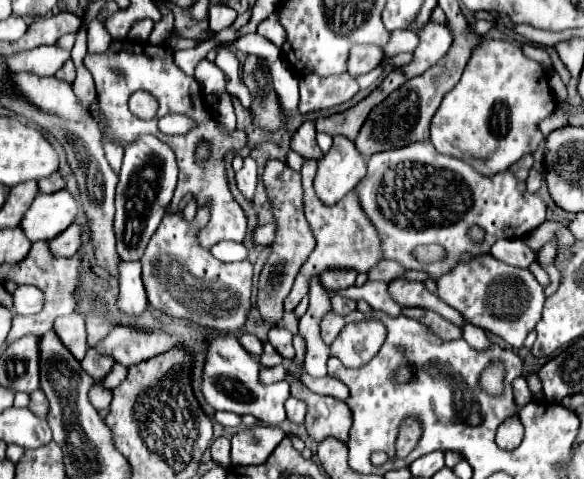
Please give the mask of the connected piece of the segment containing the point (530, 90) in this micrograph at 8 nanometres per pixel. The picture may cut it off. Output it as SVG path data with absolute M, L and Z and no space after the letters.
M482 39L468 61L462 81L446 93L432 117L430 141L438 153L462 159L484 175L506 171L522 155L534 153L544 141L538 123L556 109L544 69L528 59L520 47Z

